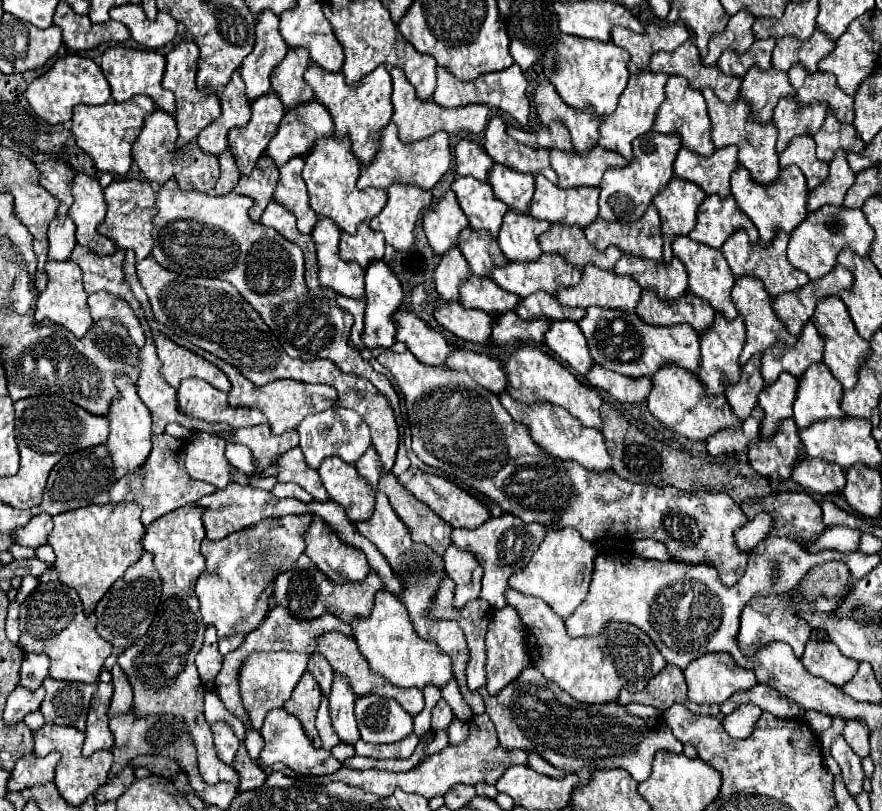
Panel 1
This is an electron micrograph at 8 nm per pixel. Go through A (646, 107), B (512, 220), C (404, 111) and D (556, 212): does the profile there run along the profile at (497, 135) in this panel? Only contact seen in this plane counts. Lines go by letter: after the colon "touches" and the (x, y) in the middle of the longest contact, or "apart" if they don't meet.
A: apart
B: apart
C: touches (486, 125)
D: touches (547, 179)

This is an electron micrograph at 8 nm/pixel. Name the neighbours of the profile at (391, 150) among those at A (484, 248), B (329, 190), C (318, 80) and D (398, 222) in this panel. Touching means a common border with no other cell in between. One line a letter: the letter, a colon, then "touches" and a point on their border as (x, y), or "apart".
A: apart
B: touches (368, 187)
C: touches (378, 149)
D: touches (410, 185)

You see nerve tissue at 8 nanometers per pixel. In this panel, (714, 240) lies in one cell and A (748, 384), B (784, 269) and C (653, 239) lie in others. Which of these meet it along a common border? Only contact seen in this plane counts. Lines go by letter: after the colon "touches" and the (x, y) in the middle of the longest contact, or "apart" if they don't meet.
A: apart
B: touches (737, 232)
C: apart

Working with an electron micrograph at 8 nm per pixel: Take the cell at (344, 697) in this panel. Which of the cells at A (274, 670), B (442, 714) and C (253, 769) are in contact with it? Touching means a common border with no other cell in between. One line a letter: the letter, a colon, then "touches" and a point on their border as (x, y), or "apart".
A: apart
B: apart
C: apart

